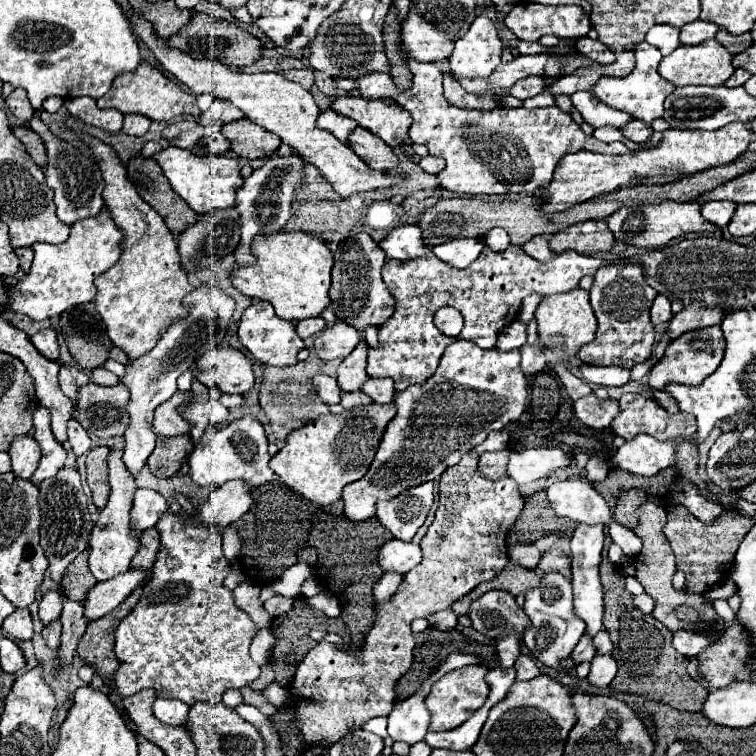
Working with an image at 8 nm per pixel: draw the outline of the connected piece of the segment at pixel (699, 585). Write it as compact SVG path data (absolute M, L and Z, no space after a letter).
M684 505L668 507L668 523L664 527L664 535L672 545L678 569L686 573L686 589L690 593L704 593L706 589L724 583L738 545L752 529L752 525L754 521L736 509L726 509L722 515L716 517L714 523L706 525L698 521L688 509L684 509Z

